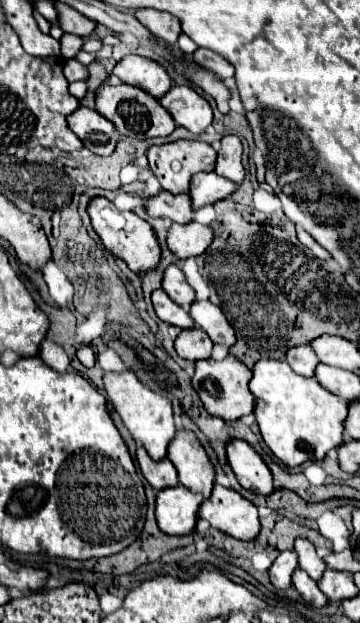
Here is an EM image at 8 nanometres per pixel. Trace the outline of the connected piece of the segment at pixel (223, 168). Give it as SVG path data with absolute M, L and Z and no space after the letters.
M224 136L222 148L218 152L218 162L214 168L216 174L236 182L238 186L244 180L244 166L242 166L242 144L238 136Z

